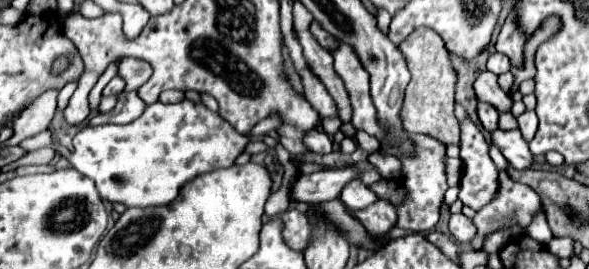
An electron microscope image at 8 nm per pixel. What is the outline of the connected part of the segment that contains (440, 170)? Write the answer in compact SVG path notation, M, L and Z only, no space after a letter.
M411 133L411 139L415 141L415 153L411 159L401 159L403 161L403 171L405 179L409 185L409 199L397 207L397 227L405 231L431 231L437 221L439 221L439 207L443 203L443 195L447 191L447 177L445 177L445 145L439 141L425 137L425 135L415 135Z

